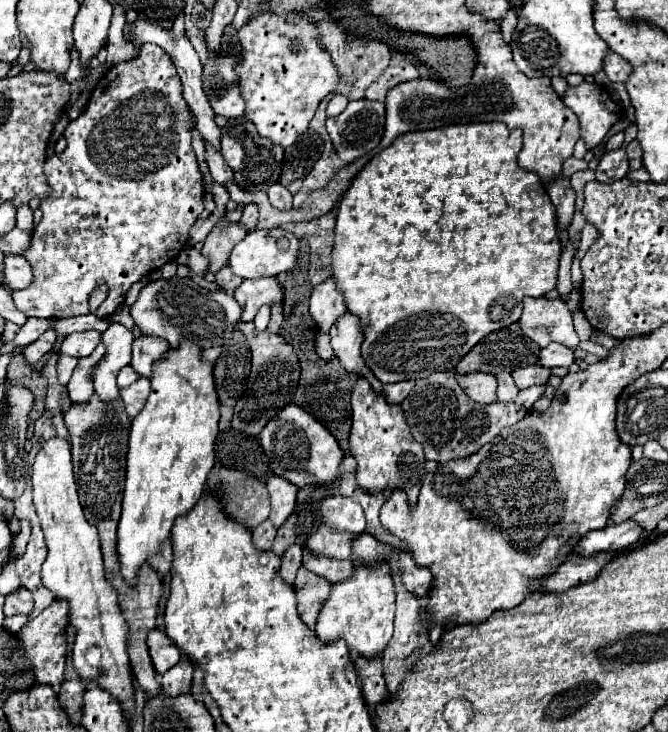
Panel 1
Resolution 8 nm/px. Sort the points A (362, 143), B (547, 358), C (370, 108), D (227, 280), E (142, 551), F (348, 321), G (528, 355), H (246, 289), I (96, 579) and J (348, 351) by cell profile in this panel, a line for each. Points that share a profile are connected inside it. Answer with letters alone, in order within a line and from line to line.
A C
B
D
E
F J
G
H
I

